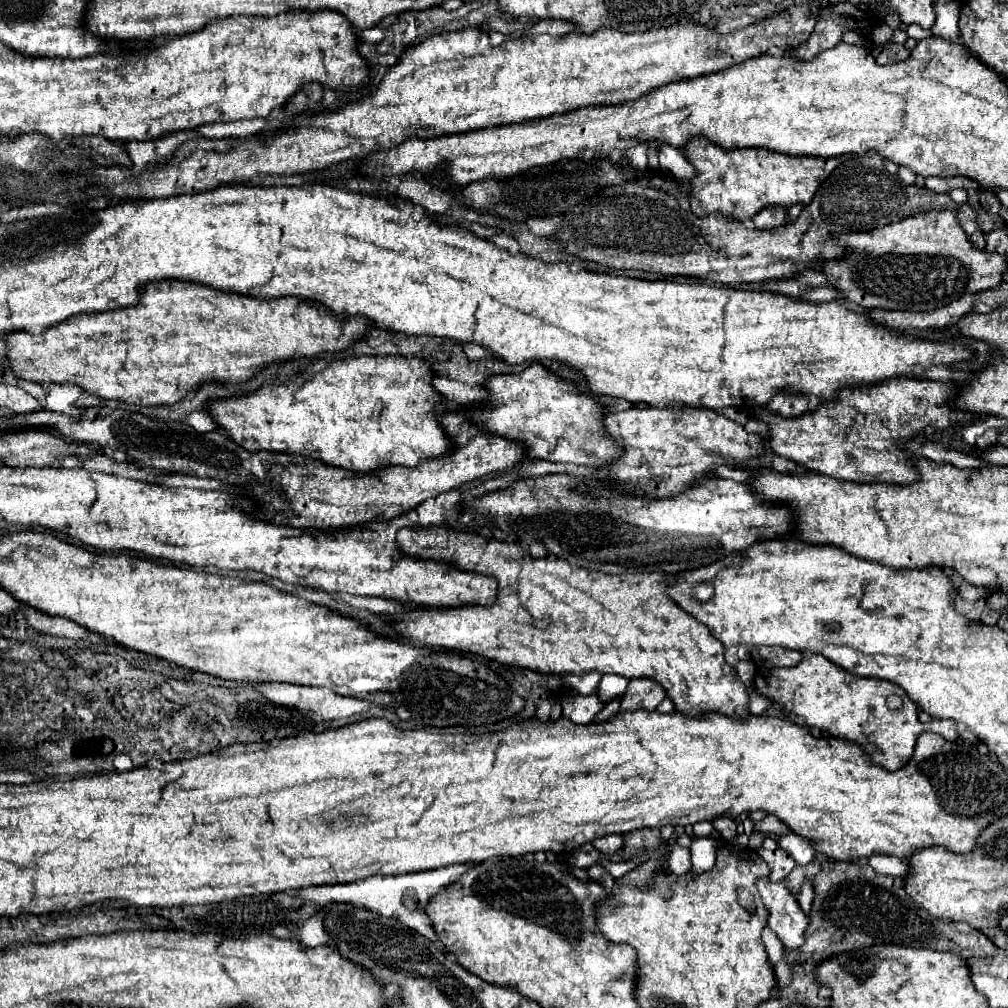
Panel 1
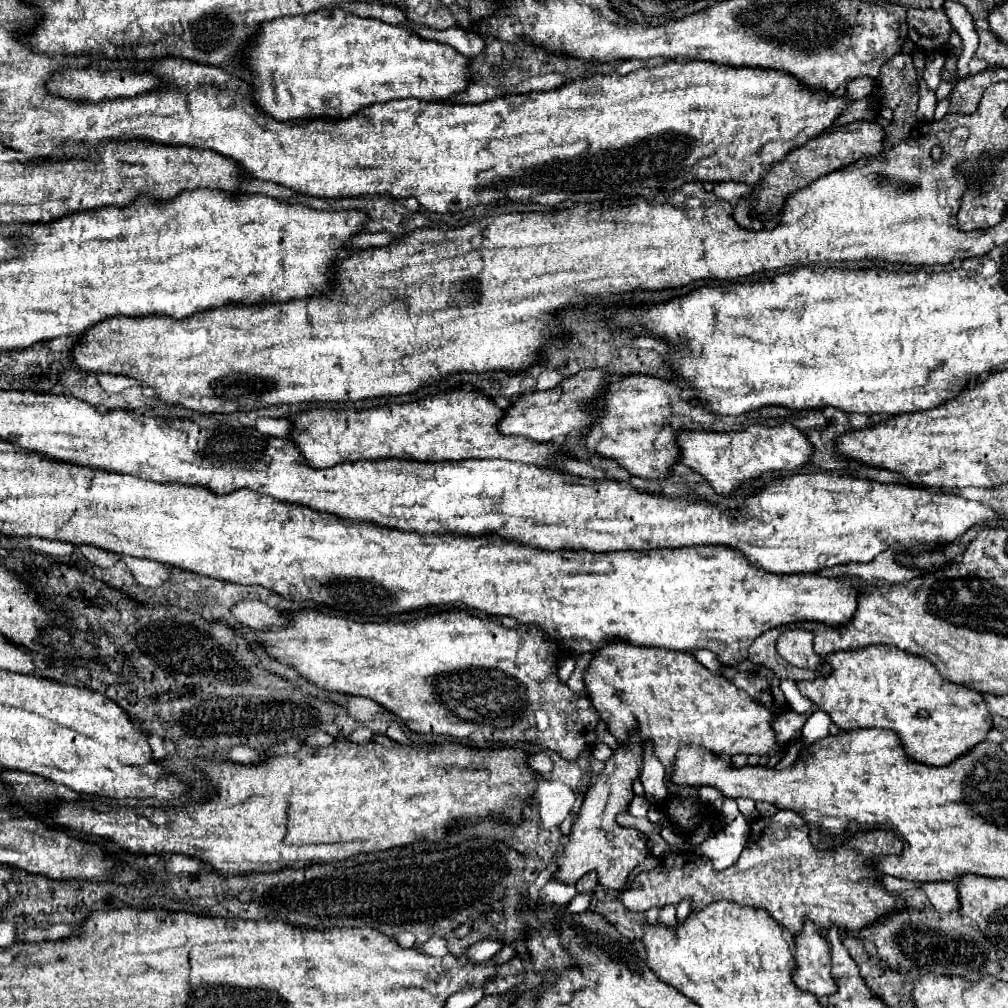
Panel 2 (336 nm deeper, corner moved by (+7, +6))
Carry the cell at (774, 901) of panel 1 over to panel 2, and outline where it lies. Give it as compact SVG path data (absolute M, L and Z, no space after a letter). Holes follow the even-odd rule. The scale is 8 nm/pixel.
M806 920L804 930L796 936L796 986L804 992L812 992L816 998L828 998L836 992L836 980L830 972L830 944L816 926Z

